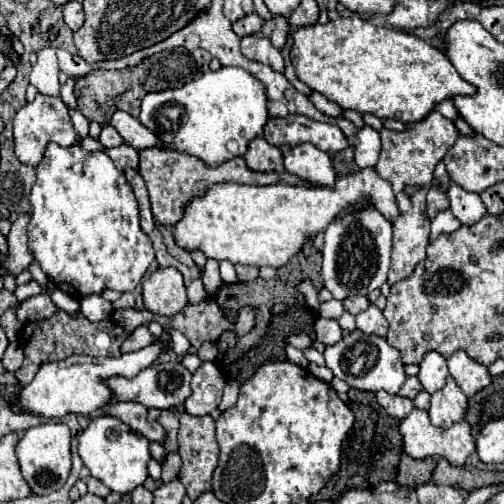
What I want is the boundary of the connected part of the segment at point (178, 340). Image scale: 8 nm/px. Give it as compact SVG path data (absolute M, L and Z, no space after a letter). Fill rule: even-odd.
M169 328L167 332L172 338L172 350L179 356L184 356L191 344L189 340L179 331Z

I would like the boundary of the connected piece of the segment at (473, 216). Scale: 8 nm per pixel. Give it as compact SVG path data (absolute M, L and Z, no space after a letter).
M449 181L449 185L447 185L447 197L449 197L451 213L465 225L473 225L483 215L487 215L481 197L477 193L469 193L469 191L461 189L453 181Z

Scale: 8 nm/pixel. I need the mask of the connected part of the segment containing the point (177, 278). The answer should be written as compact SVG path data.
M157 269L143 279L145 309L159 315L177 315L187 305L183 277L177 269Z

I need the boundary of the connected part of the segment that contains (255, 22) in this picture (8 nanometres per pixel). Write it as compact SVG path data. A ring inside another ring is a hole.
M257 13L245 15L243 19L239 19L239 21L235 21L235 23L233 23L233 31L235 31L239 37L259 33L259 31L261 31L261 27L263 27L263 17L259 17Z

